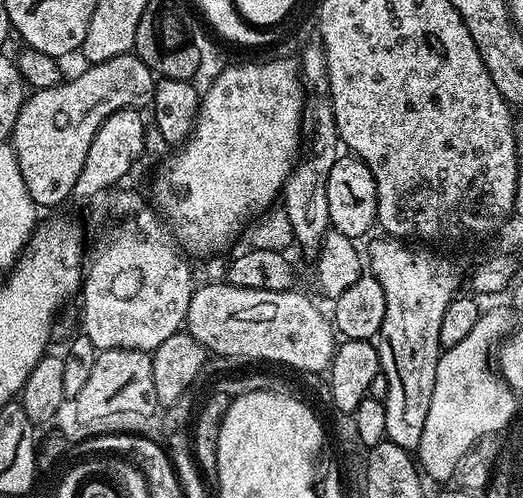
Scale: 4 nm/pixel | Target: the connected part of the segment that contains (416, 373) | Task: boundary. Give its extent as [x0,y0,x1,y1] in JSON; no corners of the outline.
[366,238,460,453]

